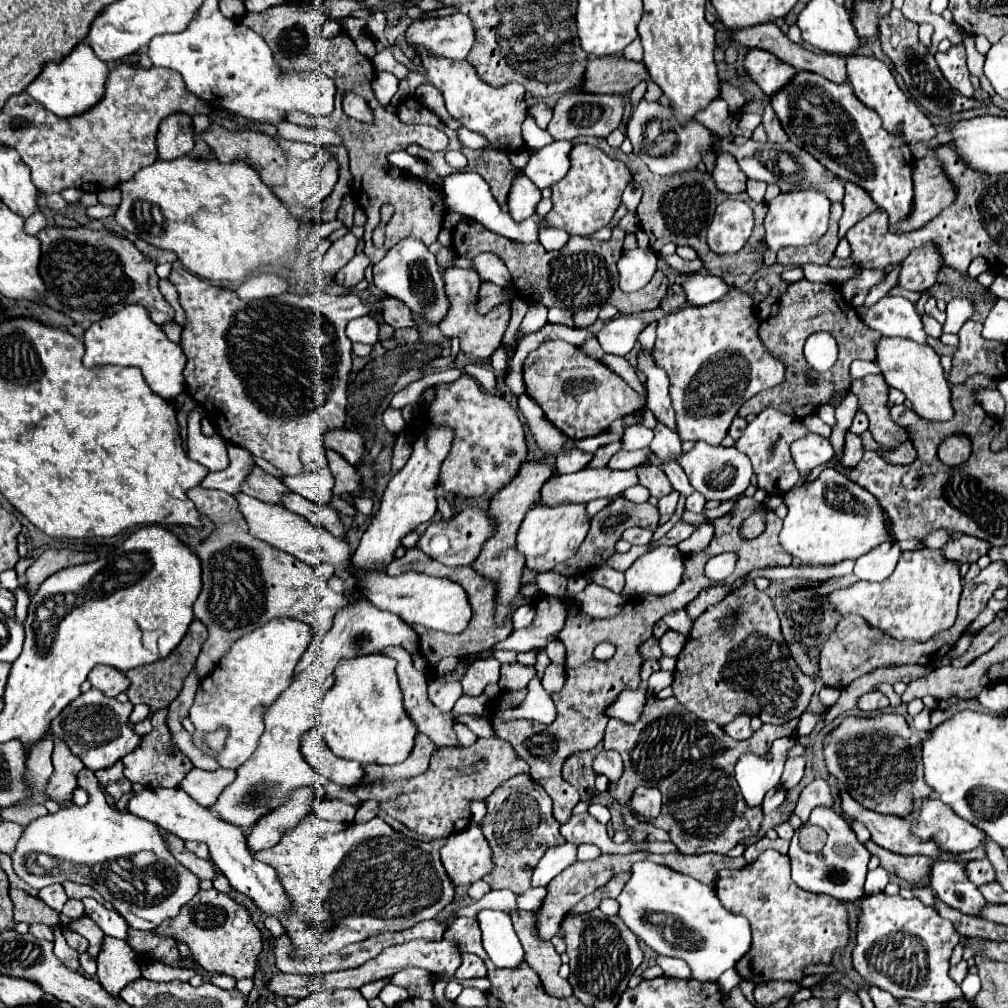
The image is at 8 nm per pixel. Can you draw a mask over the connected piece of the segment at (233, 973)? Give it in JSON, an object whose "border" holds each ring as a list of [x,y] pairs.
{"border":[[[214,887],[204,891],[200,889],[186,907],[166,923],[158,925],[158,935],[172,935],[174,939],[184,941],[190,947],[192,957],[208,973],[224,973],[234,979],[254,977],[256,959],[262,951],[262,937],[258,927],[252,923],[250,913],[226,893],[216,891]]]}

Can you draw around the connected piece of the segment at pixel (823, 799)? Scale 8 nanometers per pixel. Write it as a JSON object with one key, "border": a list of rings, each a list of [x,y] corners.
{"border":[[[816,779],[816,781],[808,783],[802,789],[802,793],[800,793],[798,801],[796,801],[796,807],[794,807],[794,815],[798,815],[802,819],[802,823],[806,823],[812,809],[830,807],[832,803],[834,803],[834,799],[832,799],[828,783],[824,779]]]}

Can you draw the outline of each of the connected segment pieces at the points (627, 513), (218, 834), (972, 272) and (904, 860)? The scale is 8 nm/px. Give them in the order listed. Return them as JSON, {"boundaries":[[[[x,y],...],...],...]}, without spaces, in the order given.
{"boundaries":[[[[616,497],[608,507],[604,507],[600,513],[596,513],[590,521],[590,531],[586,535],[586,539],[582,541],[576,557],[560,563],[556,567],[558,573],[566,575],[566,577],[576,577],[576,575],[588,575],[588,569],[590,567],[598,567],[602,563],[602,559],[598,557],[608,557],[610,553],[614,553],[614,533],[622,533],[624,529],[628,527],[642,527],[642,529],[650,529],[650,531],[656,531],[656,525],[660,523],[660,513],[658,513],[658,507],[650,505],[650,503],[642,503],[642,505],[636,505],[632,501],[628,501],[626,497]]],[[[176,787],[176,789],[144,789],[130,799],[128,811],[134,813],[136,817],[144,817],[144,819],[160,825],[164,831],[176,833],[184,841],[192,839],[192,841],[208,843],[214,863],[222,869],[222,873],[226,875],[230,885],[236,891],[248,895],[266,915],[280,913],[288,907],[288,899],[284,895],[282,885],[278,883],[276,871],[270,865],[260,863],[252,857],[242,829],[214,817],[208,809],[200,807],[194,799],[190,799],[180,787]]],[[[977,257],[972,261],[968,268],[968,275],[972,278],[976,278],[981,273],[987,271],[989,269],[989,265],[986,259],[984,257]]],[[[866,841],[864,847],[870,851],[870,855],[876,855],[880,859],[880,867],[886,869],[888,873],[894,873],[900,879],[906,879],[906,881],[912,881],[912,883],[928,885],[926,871],[930,869],[932,859],[926,859],[922,855],[910,855],[910,857],[894,855],[892,851],[886,851],[872,841]]]]}

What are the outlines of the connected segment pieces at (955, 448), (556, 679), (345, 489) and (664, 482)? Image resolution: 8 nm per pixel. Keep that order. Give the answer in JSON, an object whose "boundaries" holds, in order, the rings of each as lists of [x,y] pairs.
{"boundaries":[[[[954,435],[938,447],[938,457],[944,465],[960,465],[968,459],[968,455],[970,455],[970,441],[962,435]]],[[[550,665],[542,677],[542,687],[554,695],[560,691],[560,687],[564,685],[566,681],[566,675],[564,675],[564,667],[558,667],[558,665]]],[[[328,451],[328,461],[330,461],[330,469],[334,475],[334,493],[336,495],[344,495],[344,493],[352,493],[356,489],[360,489],[360,477],[356,473],[356,469],[338,453]]],[[[646,459],[644,463],[640,463],[640,465],[636,467],[636,471],[638,471],[638,483],[644,485],[644,487],[650,491],[650,495],[654,495],[654,497],[664,497],[664,495],[668,495],[668,493],[672,491],[670,481],[666,479],[664,471],[662,471],[660,467],[652,465],[650,459]]]]}

